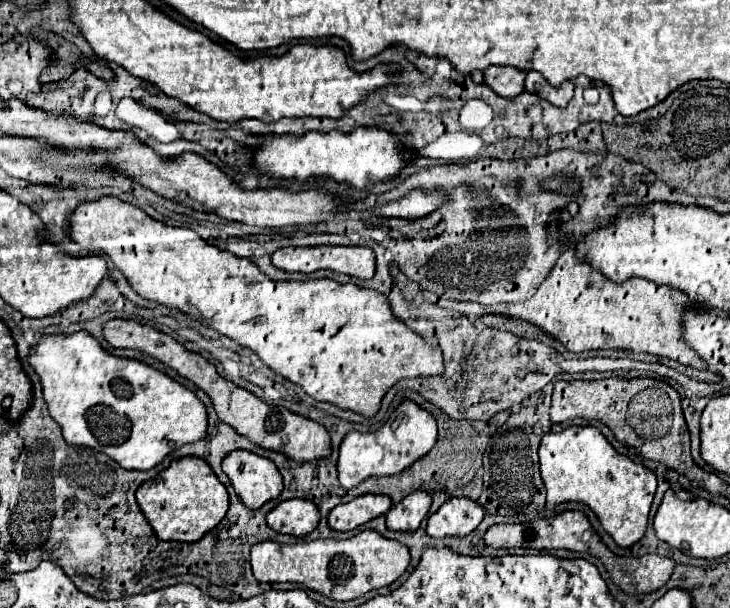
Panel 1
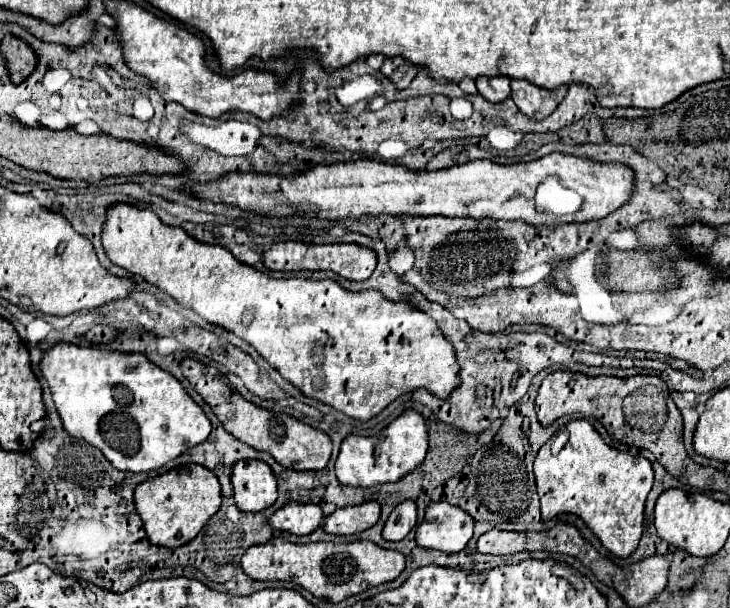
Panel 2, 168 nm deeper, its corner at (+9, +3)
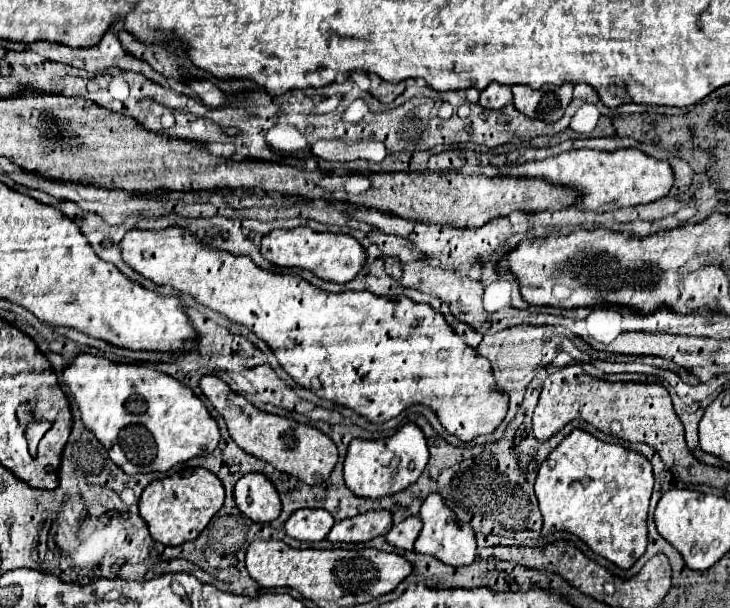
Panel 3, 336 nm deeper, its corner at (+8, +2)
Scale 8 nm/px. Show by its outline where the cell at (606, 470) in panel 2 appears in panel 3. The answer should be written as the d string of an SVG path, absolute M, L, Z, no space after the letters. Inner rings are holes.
M575 428L555 452L541 464L535 480L535 496L543 514L543 536L565 530L581 538L595 554L611 560L623 570L629 570L647 548L647 508L653 490L651 464L645 456L627 450L619 444L607 444Z

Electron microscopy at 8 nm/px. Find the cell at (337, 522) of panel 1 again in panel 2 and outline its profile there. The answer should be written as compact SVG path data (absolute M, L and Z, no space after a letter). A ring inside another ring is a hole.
M366 501L360 505L350 505L344 509L336 509L336 513L328 515L324 521L324 531L334 535L352 535L372 527L380 517L378 501Z

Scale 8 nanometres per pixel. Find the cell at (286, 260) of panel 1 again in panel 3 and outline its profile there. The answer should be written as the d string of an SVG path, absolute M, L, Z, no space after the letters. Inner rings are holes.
M293 228L293 230L271 230L261 240L261 254L265 260L283 266L283 268L305 268L317 274L323 280L331 280L337 284L349 282L355 278L355 274L363 268L365 262L365 250L363 246L343 234L317 234L311 228Z

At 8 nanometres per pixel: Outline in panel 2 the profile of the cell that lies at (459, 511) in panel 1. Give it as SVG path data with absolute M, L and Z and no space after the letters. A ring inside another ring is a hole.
M446 501L430 503L426 517L416 531L416 543L444 553L458 553L470 541L472 531L474 519L466 511Z

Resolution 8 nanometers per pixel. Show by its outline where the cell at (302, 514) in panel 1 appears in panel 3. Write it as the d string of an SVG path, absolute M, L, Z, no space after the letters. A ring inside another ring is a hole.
M303 508L303 510L297 510L297 514L293 514L287 520L285 532L287 532L287 536L291 536L295 540L319 542L327 536L327 532L333 528L333 524L335 524L335 520L327 510Z

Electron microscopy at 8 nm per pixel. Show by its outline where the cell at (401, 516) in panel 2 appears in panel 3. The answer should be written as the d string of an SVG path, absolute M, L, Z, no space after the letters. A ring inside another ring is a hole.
M411 516L411 518L403 520L401 524L393 526L385 538L387 538L387 542L393 544L395 548L413 550L413 544L415 544L419 532L421 532L421 520L419 520L417 516Z

